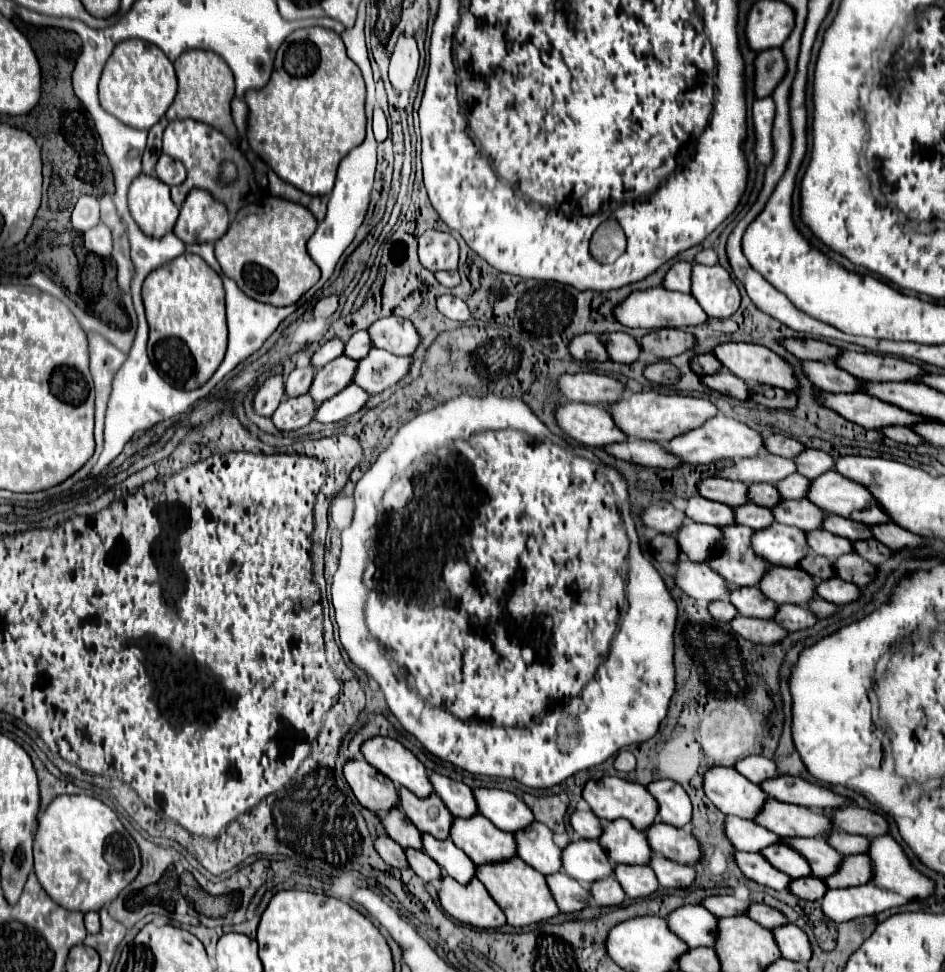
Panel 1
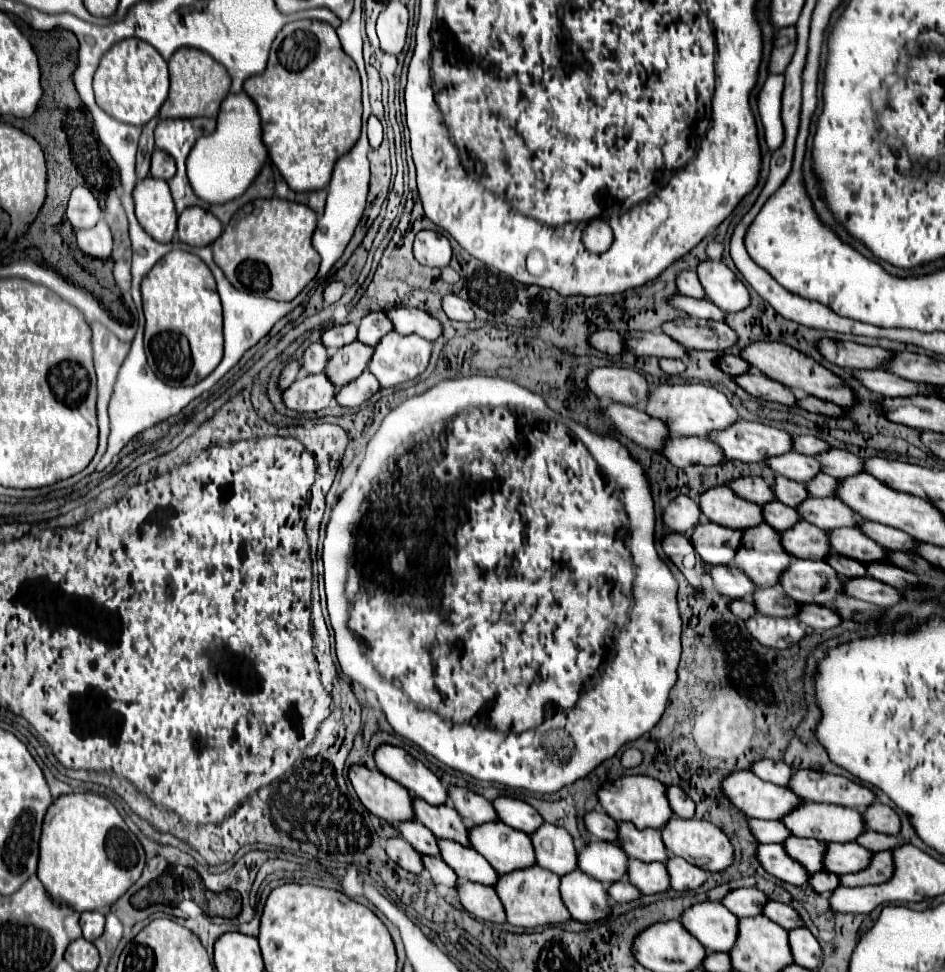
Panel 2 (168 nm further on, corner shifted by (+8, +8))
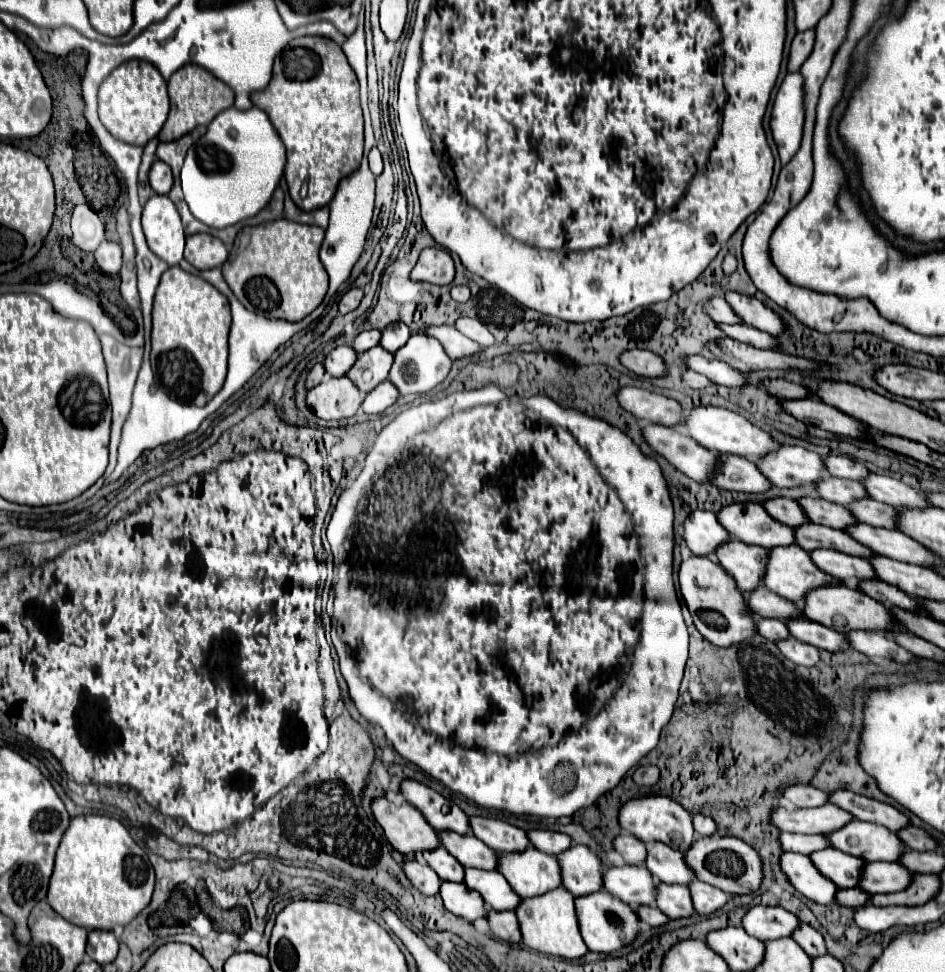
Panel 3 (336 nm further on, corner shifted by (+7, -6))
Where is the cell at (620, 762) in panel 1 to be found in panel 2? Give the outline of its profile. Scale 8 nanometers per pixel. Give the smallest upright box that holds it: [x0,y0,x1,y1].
[620,748,642,768]

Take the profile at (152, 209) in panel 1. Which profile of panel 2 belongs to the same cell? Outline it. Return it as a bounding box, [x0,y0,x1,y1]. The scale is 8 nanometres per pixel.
[132,176,176,242]

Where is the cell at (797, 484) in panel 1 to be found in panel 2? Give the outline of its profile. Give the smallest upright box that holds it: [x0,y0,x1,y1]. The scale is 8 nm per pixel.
[804,474,836,496]

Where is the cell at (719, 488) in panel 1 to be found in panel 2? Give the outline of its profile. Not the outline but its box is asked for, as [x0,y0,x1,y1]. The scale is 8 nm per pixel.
[726,478,774,504]

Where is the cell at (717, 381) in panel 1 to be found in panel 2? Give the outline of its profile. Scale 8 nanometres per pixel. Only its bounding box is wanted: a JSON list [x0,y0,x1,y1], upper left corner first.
[734,370,796,406]

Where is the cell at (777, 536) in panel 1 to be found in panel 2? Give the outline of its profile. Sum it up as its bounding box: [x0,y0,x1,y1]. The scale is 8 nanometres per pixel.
[780,520,830,560]

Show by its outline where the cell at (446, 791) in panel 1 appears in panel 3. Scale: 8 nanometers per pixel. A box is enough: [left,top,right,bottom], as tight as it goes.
[469,816,531,854]

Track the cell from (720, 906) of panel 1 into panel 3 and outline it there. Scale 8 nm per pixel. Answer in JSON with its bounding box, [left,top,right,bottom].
[743,906,801,942]

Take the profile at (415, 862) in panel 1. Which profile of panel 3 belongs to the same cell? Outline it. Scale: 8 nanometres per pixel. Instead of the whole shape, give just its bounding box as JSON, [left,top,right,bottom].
[441,882,487,922]

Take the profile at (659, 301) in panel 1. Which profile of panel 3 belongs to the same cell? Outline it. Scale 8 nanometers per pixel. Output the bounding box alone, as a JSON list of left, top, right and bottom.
[719,324,777,350]

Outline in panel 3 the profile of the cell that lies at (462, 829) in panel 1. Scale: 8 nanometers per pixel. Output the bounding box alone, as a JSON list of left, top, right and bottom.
[499,846,561,898]

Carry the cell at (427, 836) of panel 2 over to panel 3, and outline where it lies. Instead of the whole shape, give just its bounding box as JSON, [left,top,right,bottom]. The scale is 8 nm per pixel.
[423,846,465,882]

